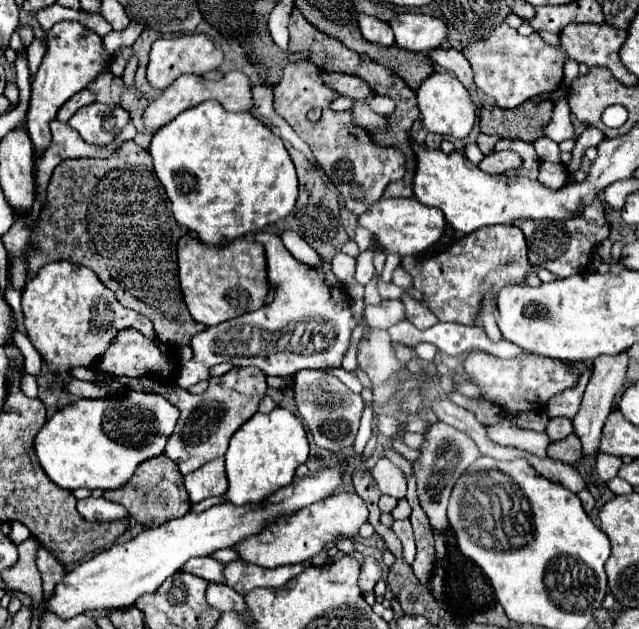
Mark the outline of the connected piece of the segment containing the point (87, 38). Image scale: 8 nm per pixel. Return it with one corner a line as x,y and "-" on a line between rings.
57,22
47,32
47,52
37,74
31,80
31,100
27,110
27,132
31,136
35,154
45,150
51,142
49,122
57,116
57,110
79,90
83,90
91,80
109,72
113,56
103,48
103,38
87,30
79,22

